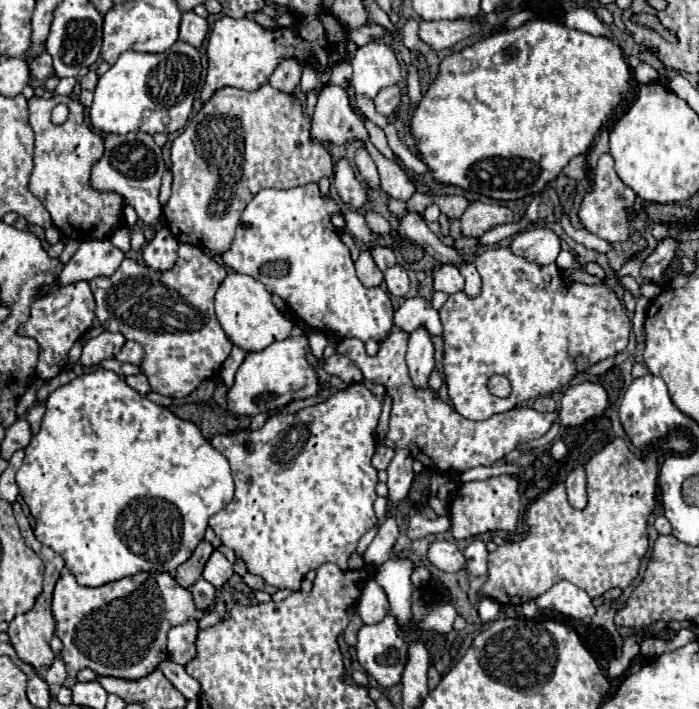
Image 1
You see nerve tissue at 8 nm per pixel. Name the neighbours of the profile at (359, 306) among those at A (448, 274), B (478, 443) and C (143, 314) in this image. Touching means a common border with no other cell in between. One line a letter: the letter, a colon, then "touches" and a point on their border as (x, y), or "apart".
A: apart
B: touches (353, 338)
C: touches (223, 264)

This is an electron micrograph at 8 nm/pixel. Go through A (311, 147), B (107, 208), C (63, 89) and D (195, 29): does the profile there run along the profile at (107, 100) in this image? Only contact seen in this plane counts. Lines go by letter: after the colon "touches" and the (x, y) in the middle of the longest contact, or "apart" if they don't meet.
A: touches (186, 123)
B: touches (91, 126)
C: apart
D: touches (189, 44)

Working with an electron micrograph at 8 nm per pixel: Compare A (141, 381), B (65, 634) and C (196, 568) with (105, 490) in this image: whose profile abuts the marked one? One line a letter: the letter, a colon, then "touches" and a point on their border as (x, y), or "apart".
A: touches (132, 387)
B: touches (116, 579)
C: touches (187, 558)

